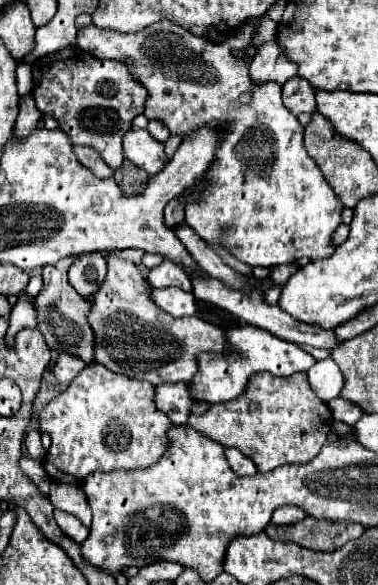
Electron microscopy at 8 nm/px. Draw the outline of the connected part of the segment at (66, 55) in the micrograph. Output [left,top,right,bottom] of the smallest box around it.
[32,46,148,170]

